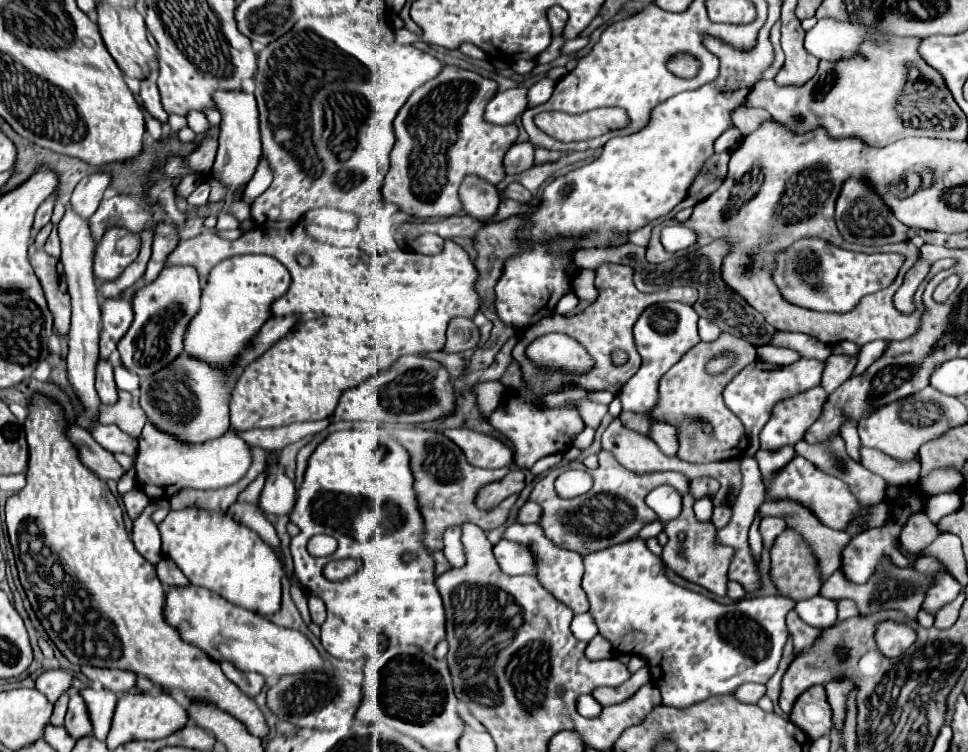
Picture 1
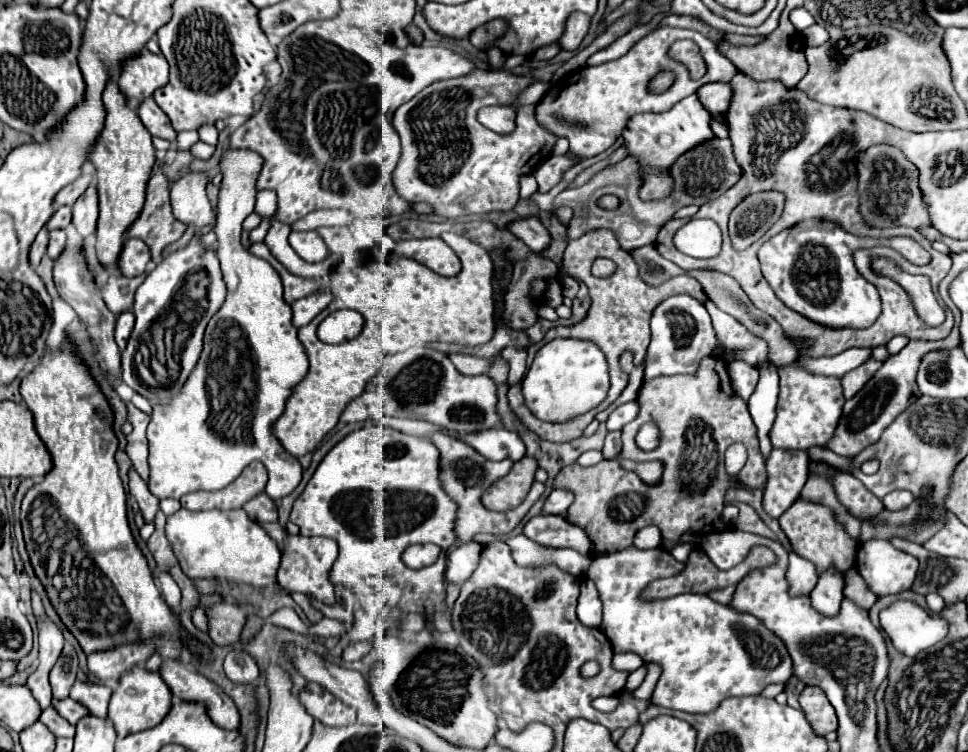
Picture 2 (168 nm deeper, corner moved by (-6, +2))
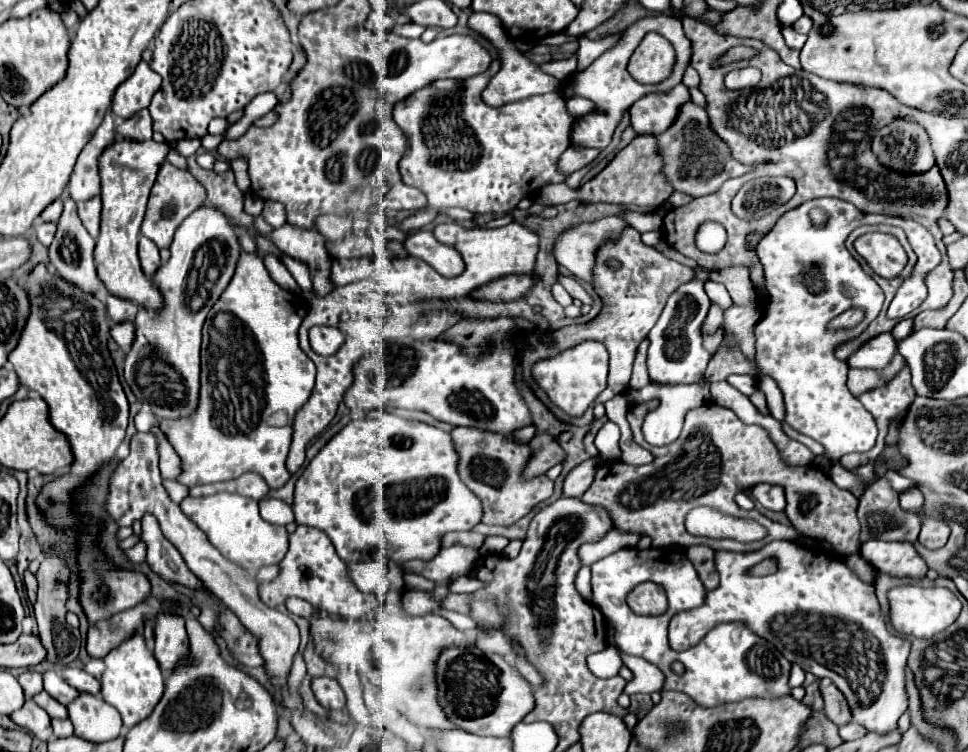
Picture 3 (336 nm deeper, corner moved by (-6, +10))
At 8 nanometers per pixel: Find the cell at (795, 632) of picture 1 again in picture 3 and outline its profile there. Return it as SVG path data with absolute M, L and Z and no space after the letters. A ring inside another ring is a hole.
M780 540L768 542L754 552L728 552L716 550L716 568L720 572L718 590L708 592L706 602L700 608L678 612L670 622L670 644L674 650L686 650L698 644L698 640L722 620L742 620L758 636L772 642L792 664L796 662L804 672L816 678L830 678L834 686L848 700L852 722L860 724L868 732L888 734L896 730L898 718L904 714L908 700L904 690L904 668L910 652L910 640L896 636L886 630L886 622L880 612L880 604L874 594L874 586L864 584L852 570L846 568L842 558L830 558L820 546L814 550L802 548L798 542ZM774 556L778 558L778 572L764 578L746 576L746 570L760 560Z

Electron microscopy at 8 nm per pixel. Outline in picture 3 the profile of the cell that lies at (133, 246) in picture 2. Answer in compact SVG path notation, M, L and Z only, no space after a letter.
M140 236L138 242L138 256L140 256L140 264L142 270L148 278L152 278L152 272L160 266L160 254L158 254L158 246L154 246L150 240L146 240L144 236Z

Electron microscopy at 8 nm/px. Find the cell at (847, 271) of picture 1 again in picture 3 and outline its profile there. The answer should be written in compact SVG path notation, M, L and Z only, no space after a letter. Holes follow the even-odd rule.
M816 198L816 200L808 200L806 204L798 206L796 210L786 212L776 226L770 230L768 236L764 236L764 240L758 244L758 256L762 260L764 266L764 274L766 274L766 306L764 306L764 316L758 320L756 324L756 366L752 366L740 352L740 344L736 336L728 336L726 342L720 344L720 348L716 350L716 354L710 358L704 378L708 382L718 382L718 380L726 380L728 374L756 374L758 370L772 376L778 384L778 388L784 394L784 402L786 402L786 422L788 426L792 426L794 430L798 430L800 434L806 434L814 440L818 440L824 448L826 448L826 456L828 460L836 462L840 460L844 454L848 452L866 452L874 446L876 442L876 424L874 418L870 416L870 412L866 412L862 408L862 404L848 392L846 388L846 372L848 372L848 364L842 360L834 358L834 348L838 344L842 344L842 340L850 340L854 336L858 336L880 312L882 308L882 288L860 268L860 264L854 260L854 256L848 252L848 248L844 246L848 234L862 226L862 224L892 224L892 226L900 226L904 230L908 230L908 242L912 246L912 250L916 252L917 263L913 269L910 278L906 278L902 282L902 286L898 288L894 300L890 302L890 318L904 318L910 312L914 312L927 297L928 290L925 285L925 277L932 268L936 268L940 264L940 252L934 244L932 234L920 226L914 220L904 220L904 218L892 218L892 216L874 216L874 214L862 214L858 208L854 208L850 202L842 202L838 198ZM812 208L828 208L828 222L824 226L814 226L810 220L810 210ZM850 308L858 308L864 310L864 320L848 330L830 330L828 324L842 312L850 310Z

